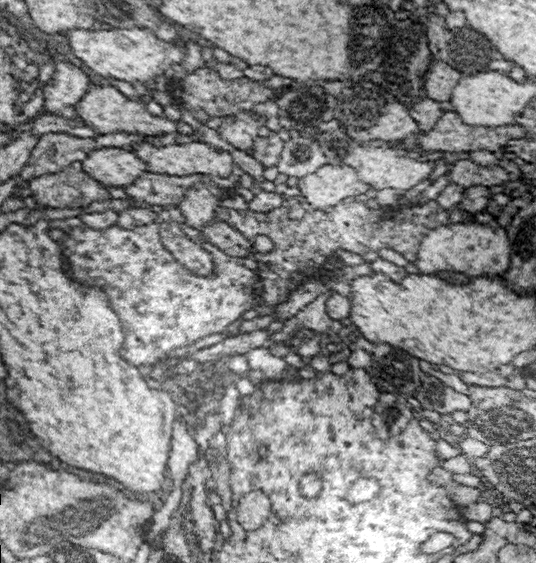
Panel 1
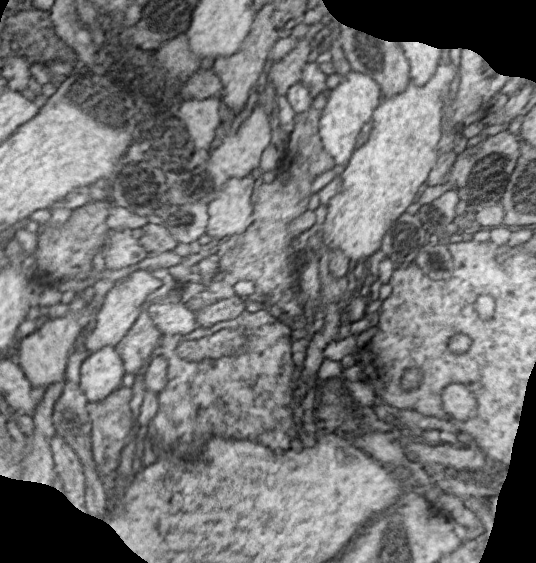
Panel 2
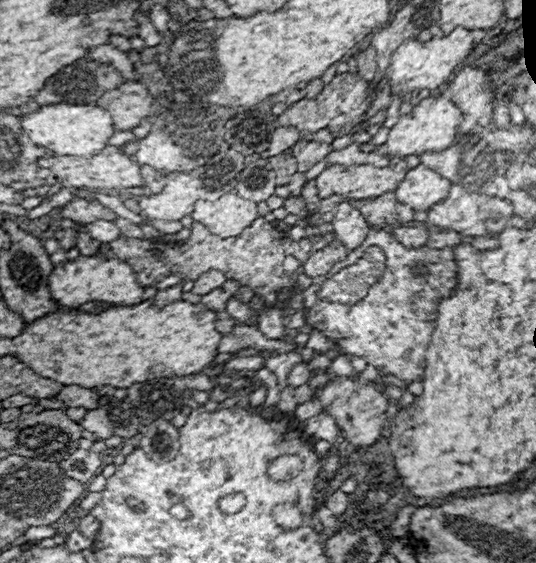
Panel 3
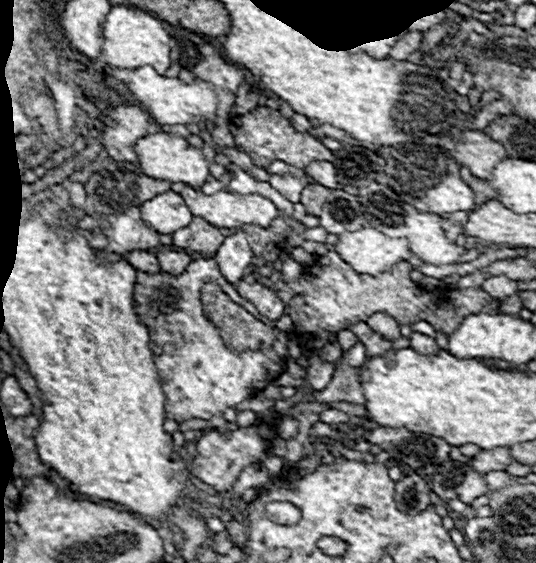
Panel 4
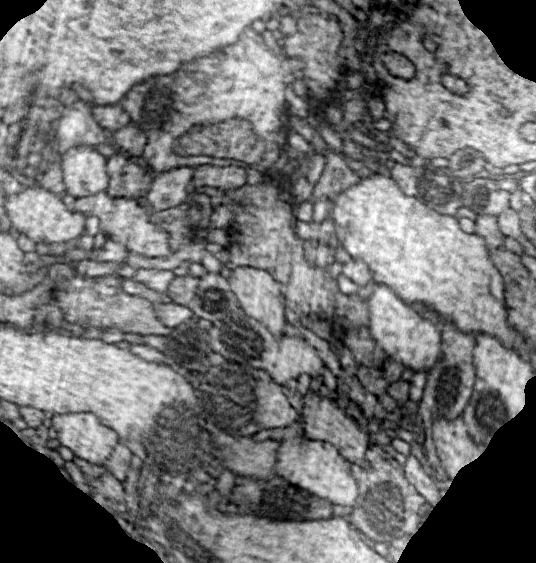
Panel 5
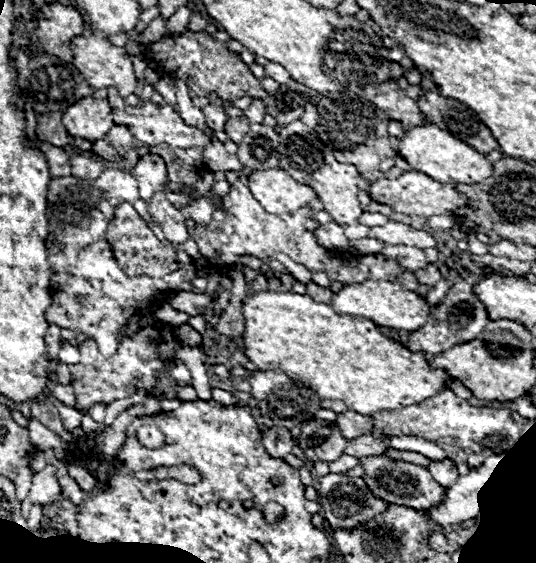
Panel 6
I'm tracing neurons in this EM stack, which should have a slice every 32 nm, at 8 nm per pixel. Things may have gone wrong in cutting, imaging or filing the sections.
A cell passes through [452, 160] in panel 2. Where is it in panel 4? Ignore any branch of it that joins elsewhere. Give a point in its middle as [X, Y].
[497, 460]

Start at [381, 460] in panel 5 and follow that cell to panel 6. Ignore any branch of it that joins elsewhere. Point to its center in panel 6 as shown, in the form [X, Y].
[517, 203]

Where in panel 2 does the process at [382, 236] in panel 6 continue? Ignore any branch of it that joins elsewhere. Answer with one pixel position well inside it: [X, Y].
[287, 71]

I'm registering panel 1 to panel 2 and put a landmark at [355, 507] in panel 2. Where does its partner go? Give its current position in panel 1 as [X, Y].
[114, 458]

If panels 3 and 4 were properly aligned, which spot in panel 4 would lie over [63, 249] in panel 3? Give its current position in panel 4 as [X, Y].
[535, 310]

